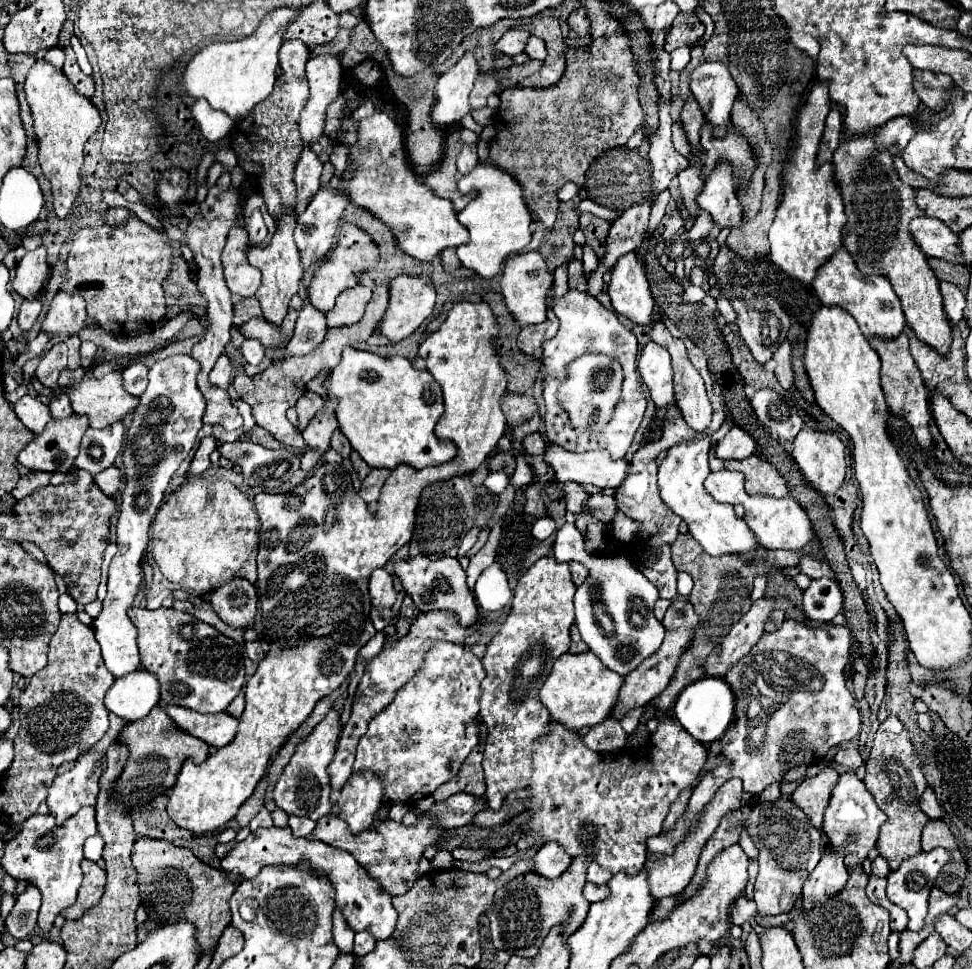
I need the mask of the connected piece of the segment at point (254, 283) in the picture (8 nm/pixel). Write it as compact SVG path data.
M233 226L227 236L227 244L221 252L225 268L225 282L231 294L253 296L261 284L261 272L247 262L247 232L243 226Z

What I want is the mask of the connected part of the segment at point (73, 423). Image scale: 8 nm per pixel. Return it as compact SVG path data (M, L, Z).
M71 414L69 418L51 420L49 426L41 434L35 434L33 442L29 442L19 452L19 464L29 470L45 470L45 472L69 472L73 460L79 454L79 442L89 422L85 416Z

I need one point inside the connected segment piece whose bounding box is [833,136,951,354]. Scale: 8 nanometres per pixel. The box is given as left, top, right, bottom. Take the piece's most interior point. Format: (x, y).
(879, 207)

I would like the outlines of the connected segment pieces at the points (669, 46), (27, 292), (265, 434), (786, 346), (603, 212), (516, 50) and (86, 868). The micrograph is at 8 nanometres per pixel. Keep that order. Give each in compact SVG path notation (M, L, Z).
M677 14L665 40L665 50L673 52L679 46L695 44L705 34L705 24L695 14Z
M39 246L33 252L27 252L17 262L17 274L11 282L11 290L21 294L23 298L35 298L39 290L43 290L45 280L49 276L49 264L45 260L45 248Z
M255 426L253 430L245 432L245 434L241 436L241 440L245 440L245 442L255 442L255 444L261 444L261 446L271 448L271 450L277 450L277 448L283 446L281 442L277 442L277 440L273 438L273 434L269 434L269 430L265 430L265 428L261 428L261 426Z
M785 340L777 352L773 354L773 360L775 360L775 376L779 380L779 384L785 388L785 390L791 390L793 388L793 372L791 372L791 342Z
M589 199L582 200L577 208L577 211L580 214L587 213L587 212L592 213L593 215L603 218L609 222L616 220L619 216L619 212L601 206Z
M507 30L501 40L495 44L495 48L507 56L517 56L523 54L525 42L529 42L529 32L523 30Z
M83 860L81 868L83 868L83 884L79 888L79 898L77 898L77 902L73 906L69 906L69 908L65 908L61 912L61 916L65 920L77 920L77 918L81 918L83 912L89 910L91 906L95 906L99 902L99 898L103 896L105 870L101 870L91 860Z

